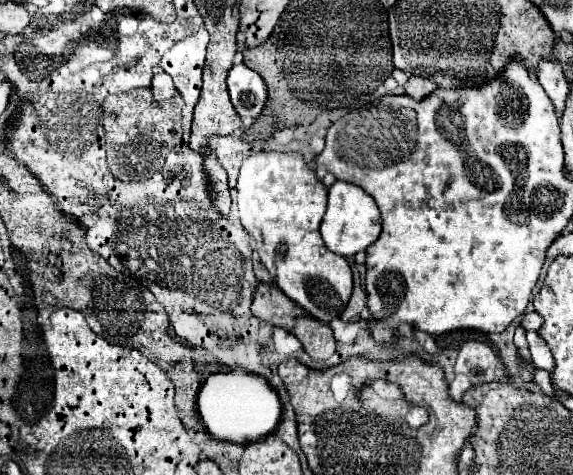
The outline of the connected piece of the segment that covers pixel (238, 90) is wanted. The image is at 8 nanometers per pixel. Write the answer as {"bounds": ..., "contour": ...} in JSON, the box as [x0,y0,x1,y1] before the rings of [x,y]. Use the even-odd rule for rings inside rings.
{"bounds":[228,63,266,117],"contour":[[[244,63],[234,65],[228,73],[228,91],[240,117],[258,117],[266,103],[266,85],[262,77]]]}

